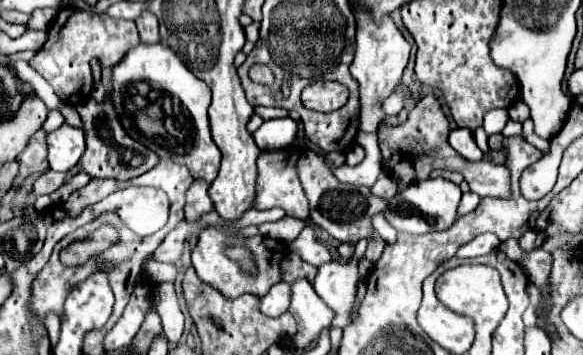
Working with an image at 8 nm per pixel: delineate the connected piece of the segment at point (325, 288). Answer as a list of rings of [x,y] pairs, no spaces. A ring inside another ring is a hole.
[[[352,259],[348,263],[326,263],[318,269],[314,279],[314,291],[322,297],[322,301],[336,313],[332,325],[346,327],[352,323],[358,283],[362,281],[358,273],[358,261]]]

